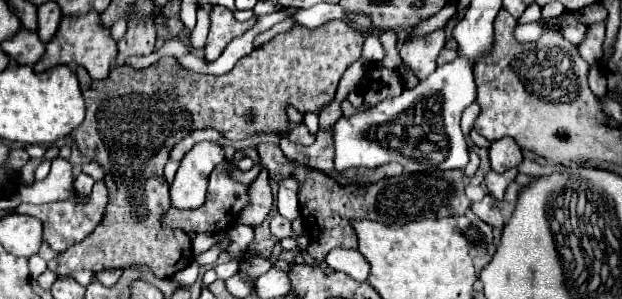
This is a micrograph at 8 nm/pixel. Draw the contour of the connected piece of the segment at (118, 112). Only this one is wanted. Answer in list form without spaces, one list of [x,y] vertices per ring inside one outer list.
[[[331,20],[319,28],[295,26],[285,34],[277,34],[267,44],[255,48],[251,54],[243,56],[235,68],[223,76],[207,76],[197,74],[193,70],[183,68],[177,58],[163,56],[155,64],[135,70],[127,64],[117,66],[109,72],[105,80],[89,78],[89,72],[83,66],[77,66],[77,78],[81,84],[81,92],[87,106],[87,116],[83,124],[73,130],[73,138],[83,156],[95,160],[105,170],[105,184],[109,188],[109,204],[105,208],[103,222],[79,244],[69,250],[57,254],[49,260],[49,270],[57,276],[67,276],[77,270],[111,270],[111,268],[127,268],[133,262],[147,264],[157,278],[169,278],[175,272],[187,268],[193,262],[191,240],[183,230],[165,230],[161,228],[161,214],[171,206],[169,202],[169,184],[163,176],[163,168],[167,164],[171,148],[185,138],[185,134],[201,128],[215,128],[227,140],[245,140],[257,134],[275,134],[281,136],[289,128],[287,106],[295,106],[301,114],[313,112],[319,114],[333,98],[345,70],[361,56],[361,46],[365,36],[351,28],[343,20]]]

